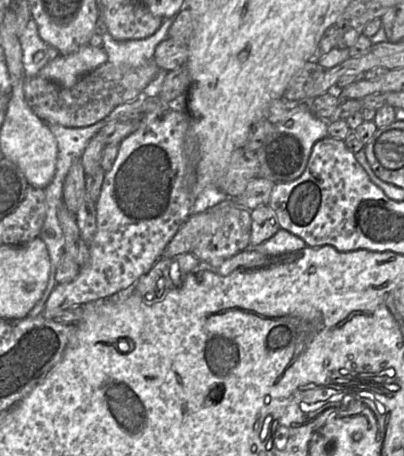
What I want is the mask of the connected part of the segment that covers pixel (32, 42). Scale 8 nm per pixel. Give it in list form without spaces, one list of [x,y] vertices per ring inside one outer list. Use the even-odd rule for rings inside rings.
[[[33,19],[29,20],[18,39],[22,49],[25,78],[37,76],[47,63],[60,55],[55,47],[41,39]]]

